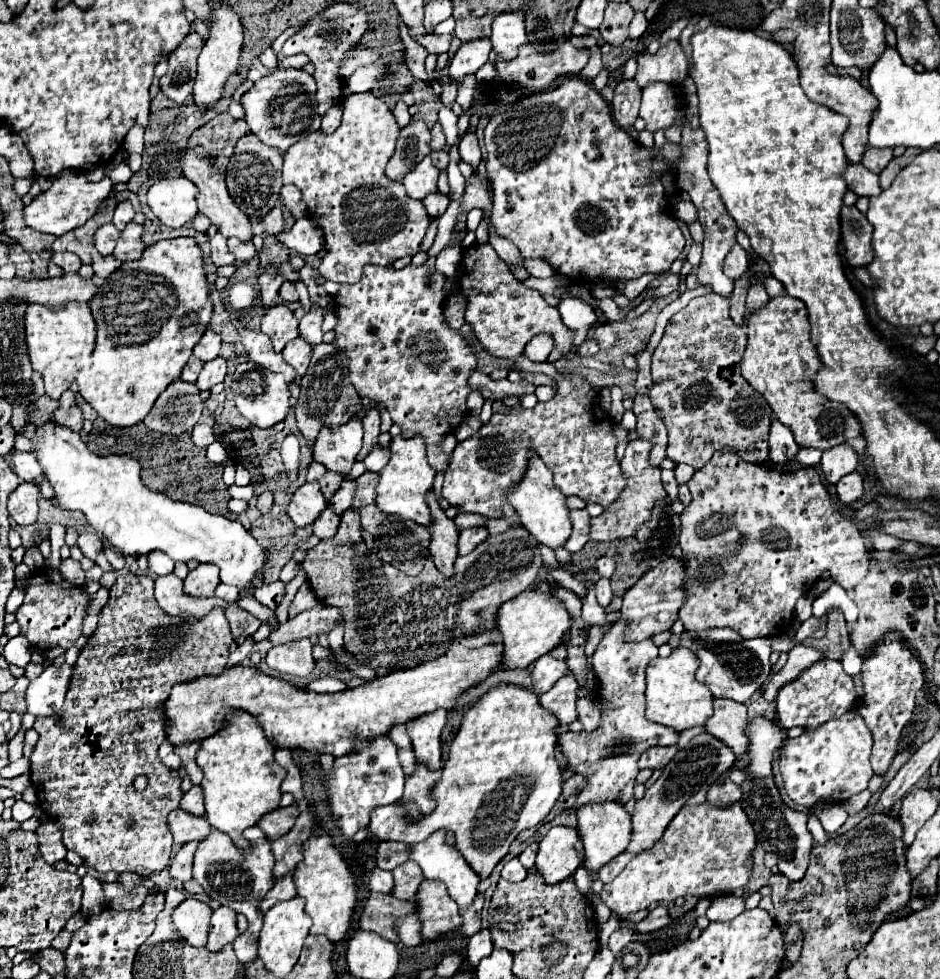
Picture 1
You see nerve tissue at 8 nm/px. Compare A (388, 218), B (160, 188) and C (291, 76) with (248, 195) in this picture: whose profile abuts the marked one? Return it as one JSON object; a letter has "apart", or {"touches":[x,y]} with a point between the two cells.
{"A":{"touches":[281,170]},"B":"apart","C":{"touches":[266,143]}}

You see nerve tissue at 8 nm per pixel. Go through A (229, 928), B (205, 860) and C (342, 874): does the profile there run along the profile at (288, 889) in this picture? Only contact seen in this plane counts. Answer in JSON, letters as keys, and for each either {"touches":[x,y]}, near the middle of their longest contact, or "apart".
{"A":"apart","B":{"touches":[264,897]},"C":{"touches":[294,882]}}

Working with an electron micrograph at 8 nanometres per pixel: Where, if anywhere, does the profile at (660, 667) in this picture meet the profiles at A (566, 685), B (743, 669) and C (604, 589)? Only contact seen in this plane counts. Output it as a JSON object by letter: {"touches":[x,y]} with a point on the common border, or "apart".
{"A":"apart","B":{"touches":[697,670]},"C":"apart"}

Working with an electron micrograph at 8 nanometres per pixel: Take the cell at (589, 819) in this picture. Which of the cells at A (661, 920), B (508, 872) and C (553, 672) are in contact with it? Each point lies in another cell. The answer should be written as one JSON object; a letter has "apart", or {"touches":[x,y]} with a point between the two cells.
{"A":"apart","B":"apart","C":"apart"}

